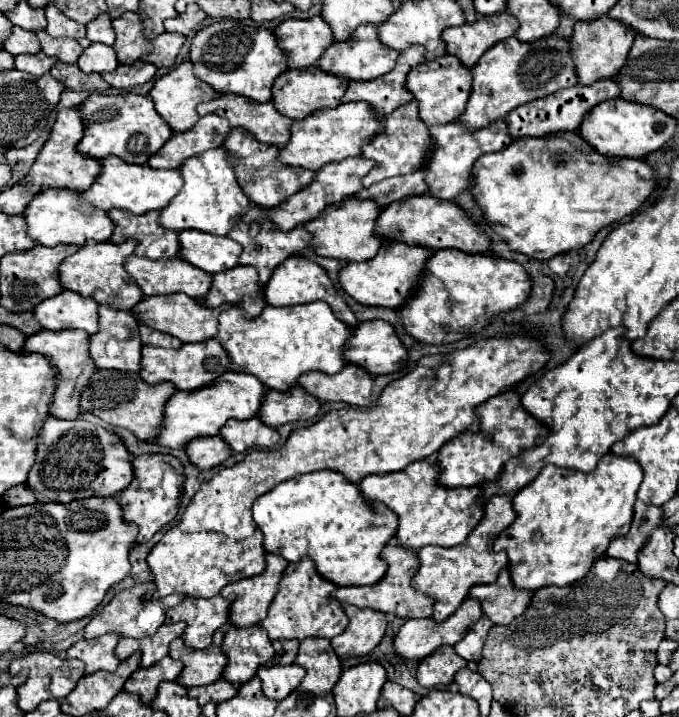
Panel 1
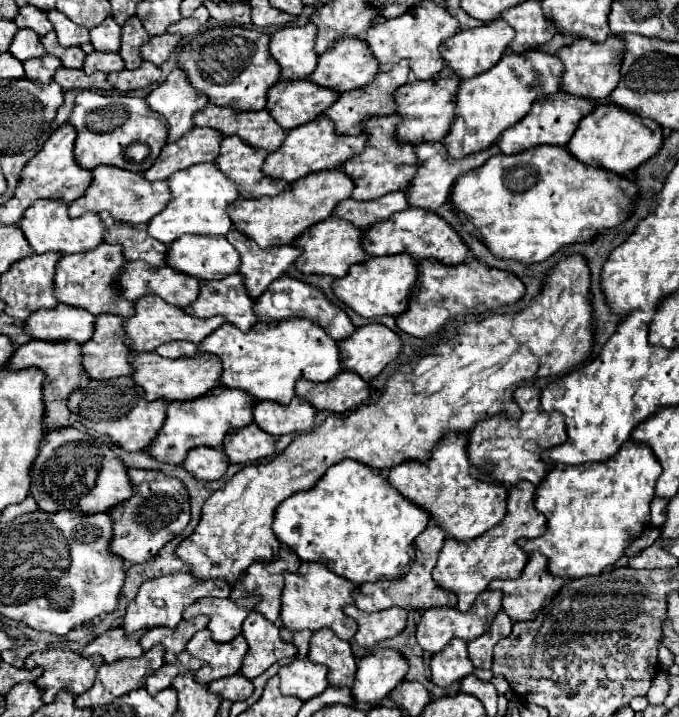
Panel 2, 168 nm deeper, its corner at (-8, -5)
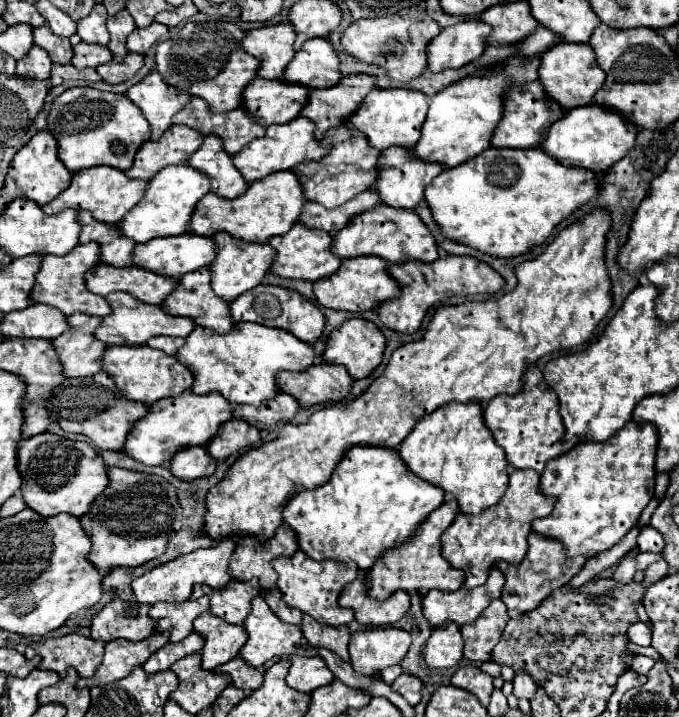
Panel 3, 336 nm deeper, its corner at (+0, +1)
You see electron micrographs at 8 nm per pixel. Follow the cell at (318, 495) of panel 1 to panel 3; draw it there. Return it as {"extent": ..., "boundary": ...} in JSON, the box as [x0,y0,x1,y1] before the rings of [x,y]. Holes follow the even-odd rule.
{"extent":[284,446,446,572],"boundary":[[[354,446],[340,460],[328,484],[298,492],[284,508],[284,522],[298,534],[300,548],[314,560],[356,562],[368,572],[390,548],[402,544],[424,518],[444,502],[446,492],[420,480],[400,460],[398,448]]]}

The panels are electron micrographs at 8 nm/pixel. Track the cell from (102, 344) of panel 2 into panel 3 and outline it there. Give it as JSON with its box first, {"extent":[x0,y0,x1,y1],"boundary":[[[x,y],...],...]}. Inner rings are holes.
{"extent":[52,314,106,378],"boundary":[[[72,314],[68,330],[52,340],[66,378],[94,376],[102,370],[106,346],[92,336],[102,320],[88,314]]]}

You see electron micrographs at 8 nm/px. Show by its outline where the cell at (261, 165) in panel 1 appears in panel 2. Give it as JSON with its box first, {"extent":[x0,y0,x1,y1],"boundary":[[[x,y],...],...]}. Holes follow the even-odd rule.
{"extent":[214,136,292,198],"boundary":[[[224,136],[220,144],[220,154],[214,164],[224,170],[238,186],[242,198],[274,196],[292,188],[292,182],[282,178],[272,178],[262,172],[262,164],[268,152],[248,146],[236,136]]]}

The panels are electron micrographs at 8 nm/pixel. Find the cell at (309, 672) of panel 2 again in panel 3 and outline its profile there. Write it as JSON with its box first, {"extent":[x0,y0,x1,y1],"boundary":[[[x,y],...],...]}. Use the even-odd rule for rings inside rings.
{"extent":[286,656,334,692],"boundary":[[[290,656],[290,662],[292,662],[292,666],[286,676],[286,682],[294,690],[312,692],[334,680],[334,674],[328,670],[326,662],[320,656],[312,656],[312,658]]]}

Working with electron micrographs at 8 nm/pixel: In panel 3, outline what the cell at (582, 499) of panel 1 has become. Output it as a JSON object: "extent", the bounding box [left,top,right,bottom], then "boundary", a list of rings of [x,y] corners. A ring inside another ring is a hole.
{"extent":[532,420,656,556],"boundary":[[[630,420],[616,432],[616,436],[610,436],[606,442],[600,444],[578,444],[570,452],[550,460],[542,472],[542,492],[546,496],[556,498],[556,506],[550,516],[536,518],[532,522],[532,530],[550,538],[558,538],[564,542],[568,556],[596,556],[604,550],[610,550],[614,544],[618,544],[628,530],[634,528],[636,520],[640,518],[640,512],[648,506],[648,502],[654,498],[654,478],[656,470],[652,468],[652,460],[656,458],[656,428],[652,424],[636,424]]]}

